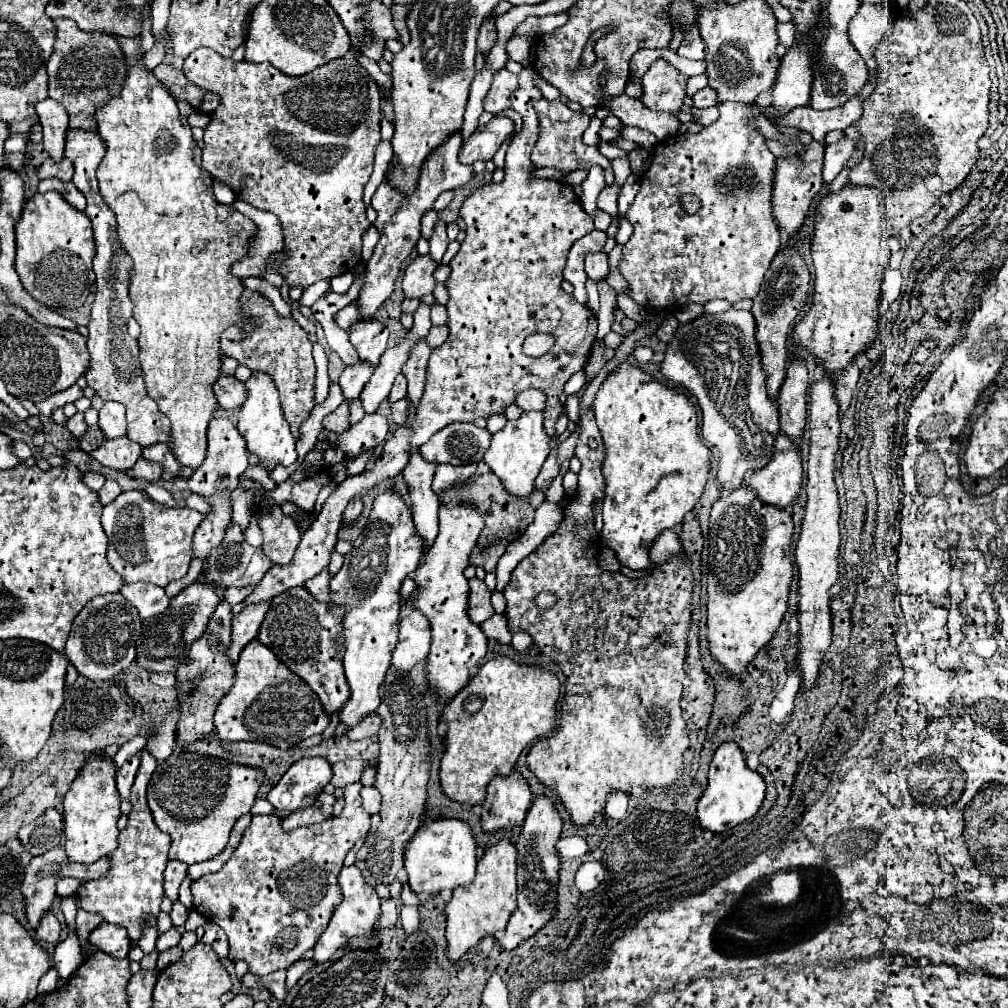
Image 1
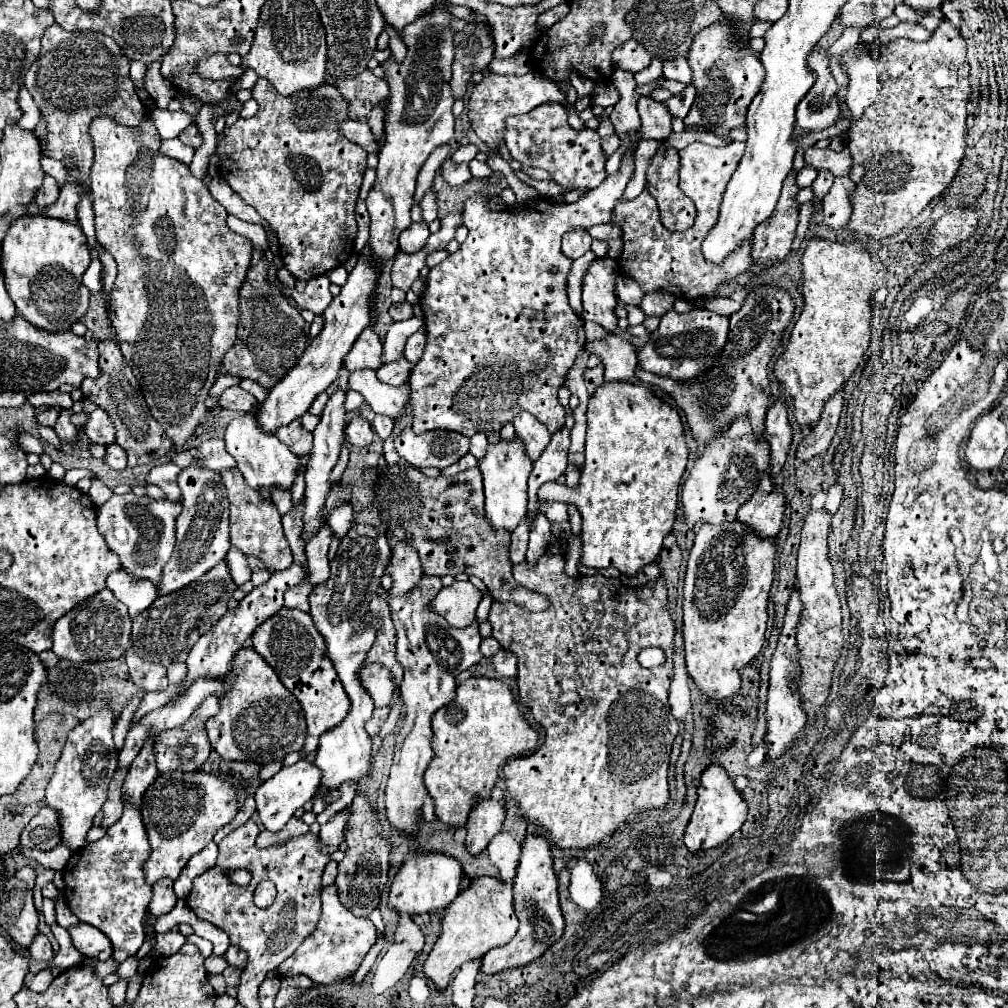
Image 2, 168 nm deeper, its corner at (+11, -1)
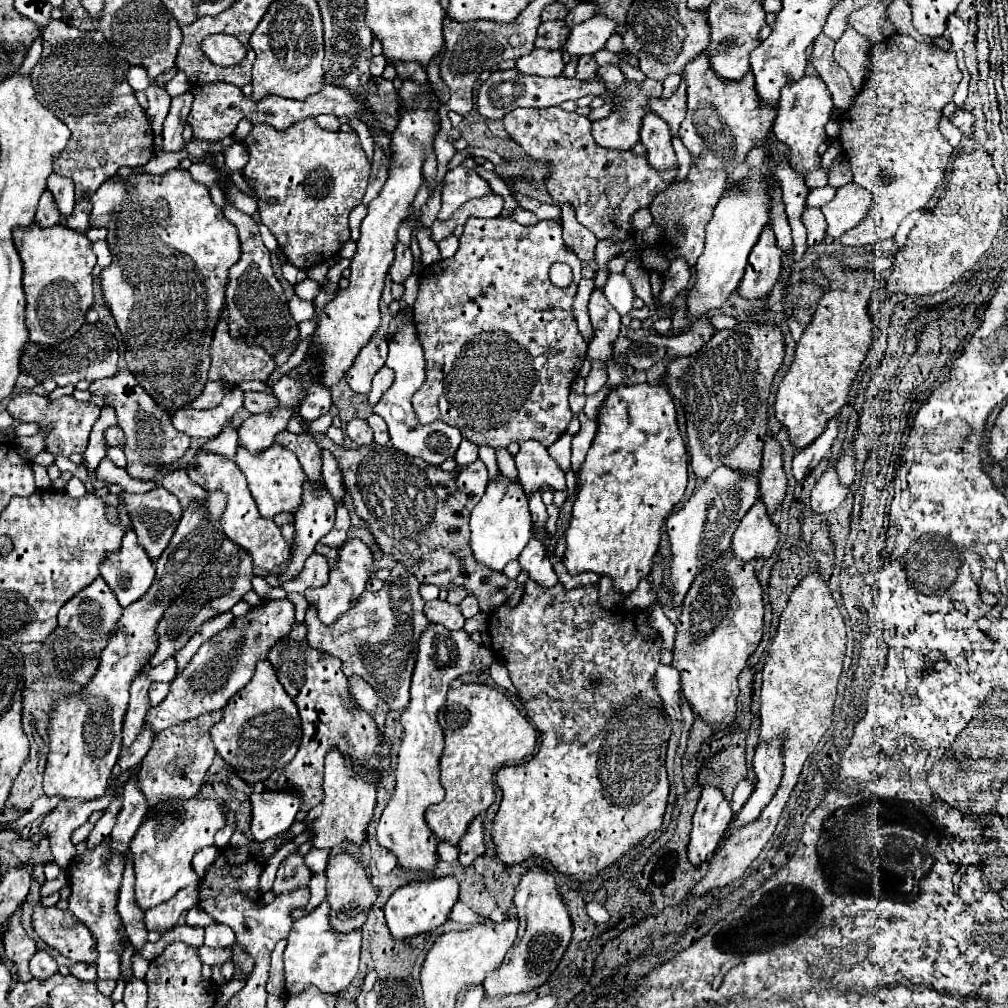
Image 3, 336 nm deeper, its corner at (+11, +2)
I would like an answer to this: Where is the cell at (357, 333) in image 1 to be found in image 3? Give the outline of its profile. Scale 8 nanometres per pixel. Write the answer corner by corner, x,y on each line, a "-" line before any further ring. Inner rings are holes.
373,336
357,354
353,366
347,370
345,380
349,382
351,390
367,394
371,390
371,380
375,372
385,366
387,360
387,340

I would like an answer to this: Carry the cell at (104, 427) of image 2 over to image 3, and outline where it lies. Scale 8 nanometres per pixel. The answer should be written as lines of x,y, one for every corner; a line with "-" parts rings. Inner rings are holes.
119,426
107,428
105,430
105,442
107,442
107,446
123,446
123,442
125,442
123,430

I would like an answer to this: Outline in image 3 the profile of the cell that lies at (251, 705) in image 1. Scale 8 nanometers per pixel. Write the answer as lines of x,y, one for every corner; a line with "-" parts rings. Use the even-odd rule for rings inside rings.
259,660
255,676
223,708
223,718
211,728
211,740
217,754
247,784
267,780
273,770
283,768
299,750
301,720
295,702
283,690
269,660

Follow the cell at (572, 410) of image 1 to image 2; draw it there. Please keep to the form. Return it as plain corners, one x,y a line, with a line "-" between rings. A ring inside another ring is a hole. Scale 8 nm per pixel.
563,427
551,437
551,443
545,447
541,457
535,461
531,477
529,477
529,527
533,529
535,517
539,513
539,497
537,491
543,483
555,481
565,473
567,467
567,451
569,451
569,431

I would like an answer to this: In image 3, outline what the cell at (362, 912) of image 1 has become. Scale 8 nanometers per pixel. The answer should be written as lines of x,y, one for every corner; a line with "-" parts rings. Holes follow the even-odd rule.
321,902
317,908
313,908
307,916
299,918
293,922
293,928
289,932
289,938
287,938
287,948
283,952
283,962
285,962
285,988
289,994
297,994
301,992
307,984
315,984
319,990
323,992
329,992
329,994
339,994
341,990
345,990
351,980
355,978
357,974
357,968
359,968
359,952
361,952
361,930
351,930
351,932
337,932
333,926
331,926
331,908
325,902

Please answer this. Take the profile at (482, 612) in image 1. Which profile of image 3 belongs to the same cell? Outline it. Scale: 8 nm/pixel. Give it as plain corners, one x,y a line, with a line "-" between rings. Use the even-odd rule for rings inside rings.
431,600
425,602
425,616
435,622
435,624
443,624
449,630
459,630
465,624
465,618
459,610
459,606
449,604
447,600

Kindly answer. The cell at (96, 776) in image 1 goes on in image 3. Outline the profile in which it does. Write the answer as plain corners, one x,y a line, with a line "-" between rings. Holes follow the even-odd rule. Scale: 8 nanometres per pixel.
207,490
203,502
189,502
167,550
155,562
157,574
151,588
143,598
123,610
119,630
109,638
97,674
79,694
55,702
49,724
49,758
43,774
47,796
61,796
65,800
99,800
105,796
111,768
121,754
121,724
129,704
129,686
155,652
155,622
159,622
171,598
177,598
203,572
215,550
219,550
219,544
225,540
221,526
225,508
227,494
221,490

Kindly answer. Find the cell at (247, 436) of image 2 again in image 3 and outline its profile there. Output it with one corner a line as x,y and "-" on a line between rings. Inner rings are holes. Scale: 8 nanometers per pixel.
273,444
259,454
251,454
249,450
239,446
235,454
235,464
245,474
251,496
257,502
257,508
263,518
273,518
277,512
295,512
299,508
299,502
303,496
301,486
303,486
303,480
306,480
306,475
297,456
291,450
287,450
281,444

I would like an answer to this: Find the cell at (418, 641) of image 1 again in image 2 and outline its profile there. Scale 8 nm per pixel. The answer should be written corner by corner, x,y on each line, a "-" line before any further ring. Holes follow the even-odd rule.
369,665
359,673
359,679
361,679
361,685
365,687
365,691
371,695
375,707
385,707
391,703
395,685
391,683
391,675
385,667

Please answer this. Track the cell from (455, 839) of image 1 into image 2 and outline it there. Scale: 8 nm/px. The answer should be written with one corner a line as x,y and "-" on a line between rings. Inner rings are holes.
409,853
403,867
393,879
387,907
397,913
407,915
423,915
423,913
435,913
445,909
457,895
459,895
459,883
463,877
463,869
459,861
455,861
449,855
443,853

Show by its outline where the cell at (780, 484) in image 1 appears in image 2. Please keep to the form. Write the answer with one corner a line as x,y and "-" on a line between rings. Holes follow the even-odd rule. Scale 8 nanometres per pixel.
763,473
755,495
739,509
737,519
745,523
757,537
775,539
785,511
785,497
773,485
769,473

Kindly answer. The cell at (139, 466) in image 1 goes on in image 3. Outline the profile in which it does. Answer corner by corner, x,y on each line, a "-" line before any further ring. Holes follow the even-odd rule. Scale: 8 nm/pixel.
173,468
173,470
169,470
169,472
163,476
161,486
163,486
165,490
169,490
171,494
175,494
175,496
179,498
179,502
181,502
183,508
185,508
193,498
203,500
205,494
207,494
203,488
199,488
199,486
189,478
189,474
187,474
185,468

